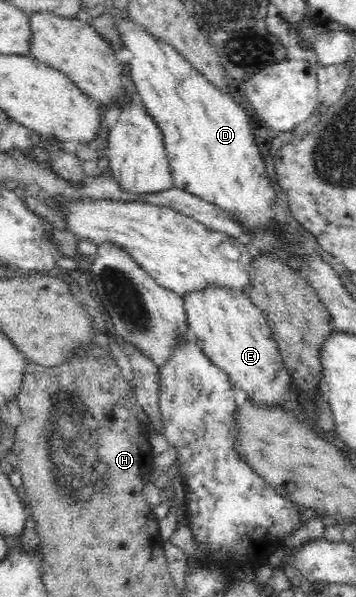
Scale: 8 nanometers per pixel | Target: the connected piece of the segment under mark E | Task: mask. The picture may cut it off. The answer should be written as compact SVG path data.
M206 287L184 295L183 301L188 333L194 336L206 357L228 374L233 385L246 391L251 401L263 407L282 408L290 401L292 377L282 361L266 316L254 306L247 293Z

